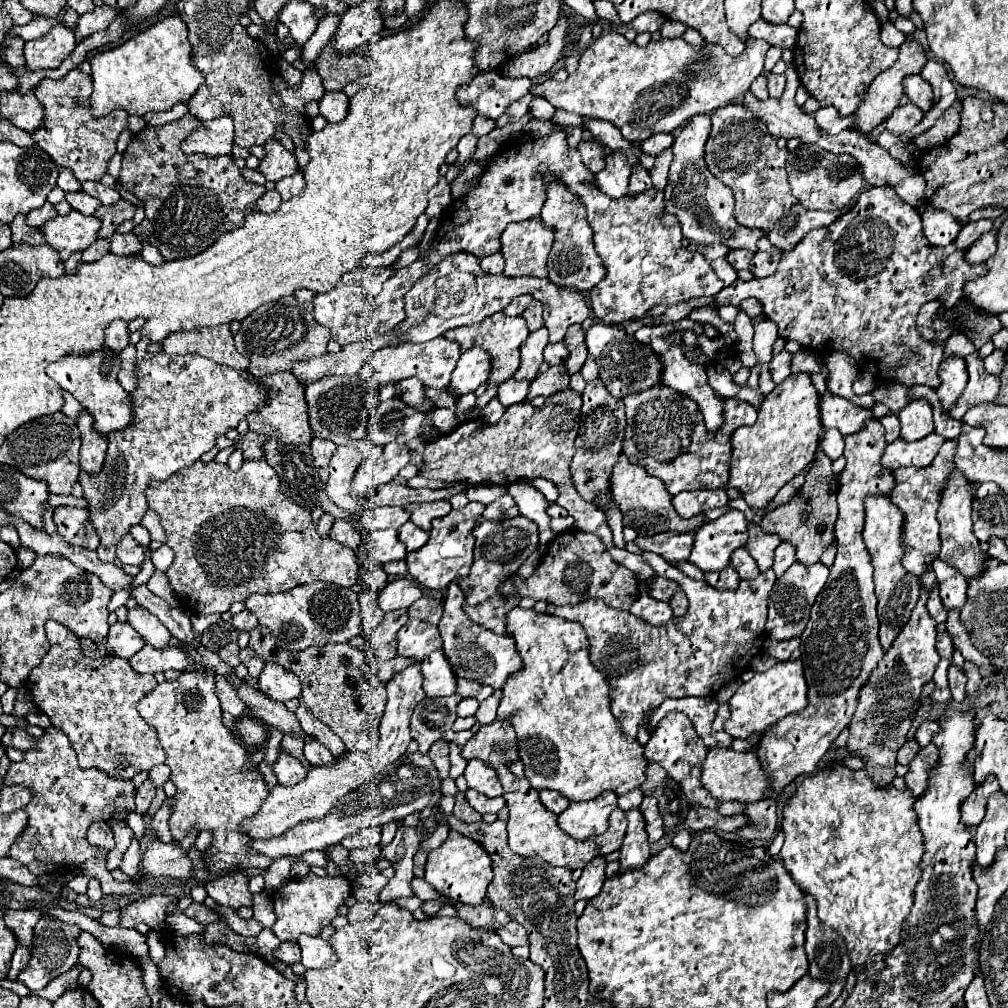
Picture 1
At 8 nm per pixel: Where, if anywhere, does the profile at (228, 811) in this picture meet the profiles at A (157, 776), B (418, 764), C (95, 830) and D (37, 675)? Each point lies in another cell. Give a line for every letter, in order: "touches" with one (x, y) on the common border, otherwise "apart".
A: touches (169, 770)
B: touches (259, 852)
C: apart
D: touches (151, 724)

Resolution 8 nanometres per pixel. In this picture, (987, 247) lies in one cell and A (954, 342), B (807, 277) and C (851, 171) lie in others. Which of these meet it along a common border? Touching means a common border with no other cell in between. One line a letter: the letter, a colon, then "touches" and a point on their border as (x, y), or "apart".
A: apart
B: touches (968, 261)
C: apart

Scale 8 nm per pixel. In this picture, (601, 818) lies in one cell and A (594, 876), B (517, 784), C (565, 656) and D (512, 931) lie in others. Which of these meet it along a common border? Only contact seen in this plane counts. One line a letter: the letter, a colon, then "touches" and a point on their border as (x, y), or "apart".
A: apart
B: touches (589, 836)
C: touches (596, 797)
D: apart

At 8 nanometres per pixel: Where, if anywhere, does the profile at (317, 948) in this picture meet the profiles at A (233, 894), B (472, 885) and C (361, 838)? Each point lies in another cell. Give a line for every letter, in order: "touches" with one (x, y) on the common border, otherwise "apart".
A: apart
B: apart
C: apart

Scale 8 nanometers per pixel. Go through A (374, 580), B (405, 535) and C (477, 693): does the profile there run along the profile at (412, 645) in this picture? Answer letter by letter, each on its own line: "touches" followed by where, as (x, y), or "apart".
A: apart
B: apart
C: apart

